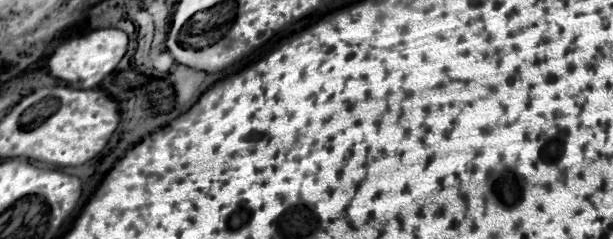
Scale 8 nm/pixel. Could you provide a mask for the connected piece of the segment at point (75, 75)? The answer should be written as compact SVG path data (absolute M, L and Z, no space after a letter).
M112 27L98 29L88 35L70 38L66 43L61 43L60 47L52 53L48 67L56 79L62 79L76 89L94 89L96 85L100 85L100 81L106 75L110 75L116 69L116 65L126 53L126 47L128 47L128 35L124 31L112 29Z

